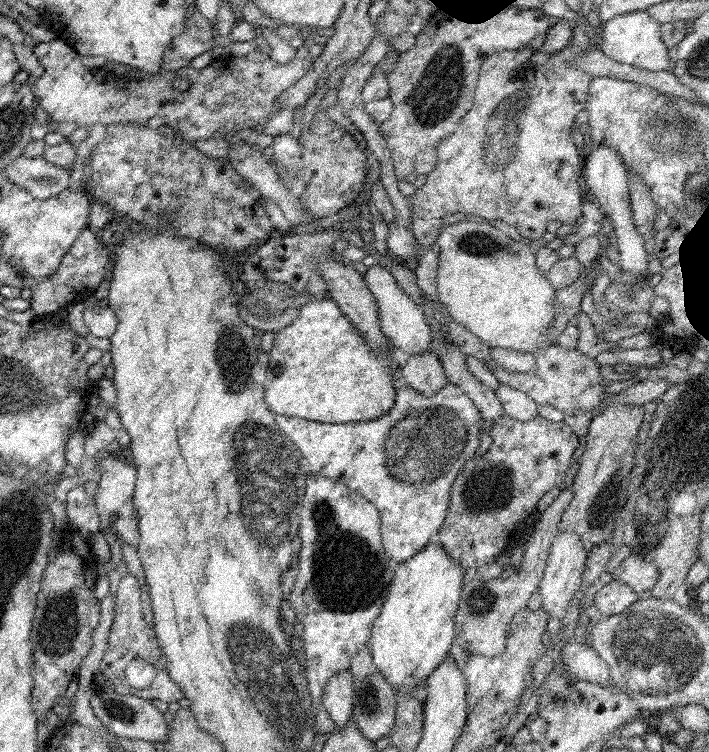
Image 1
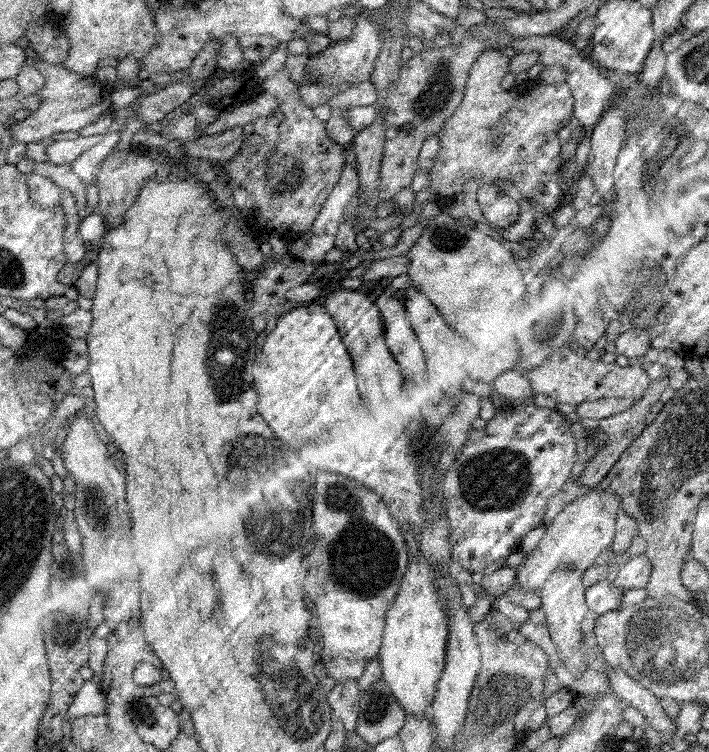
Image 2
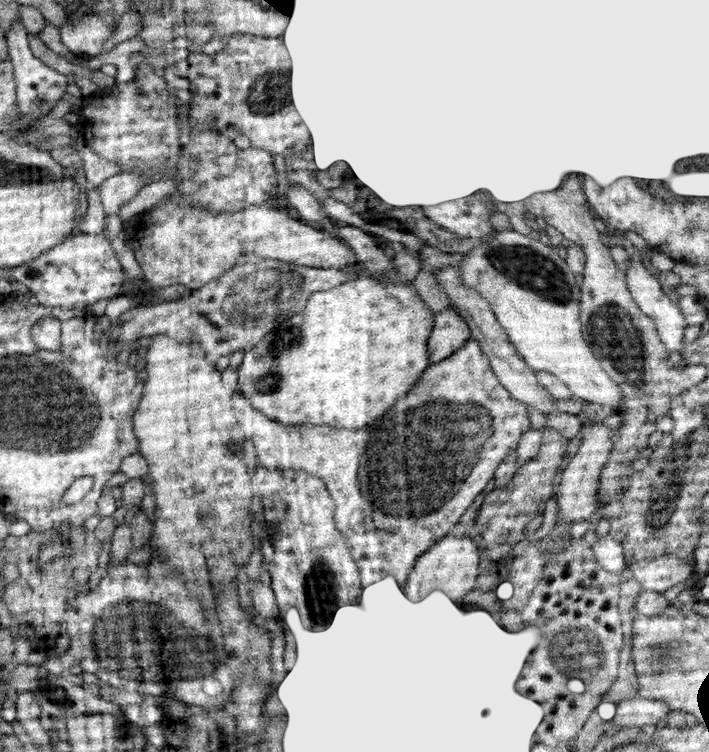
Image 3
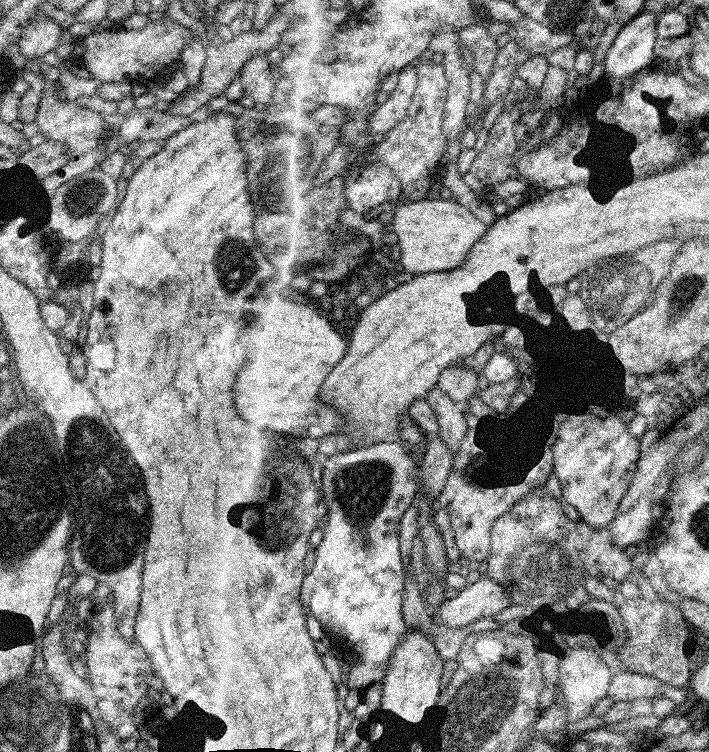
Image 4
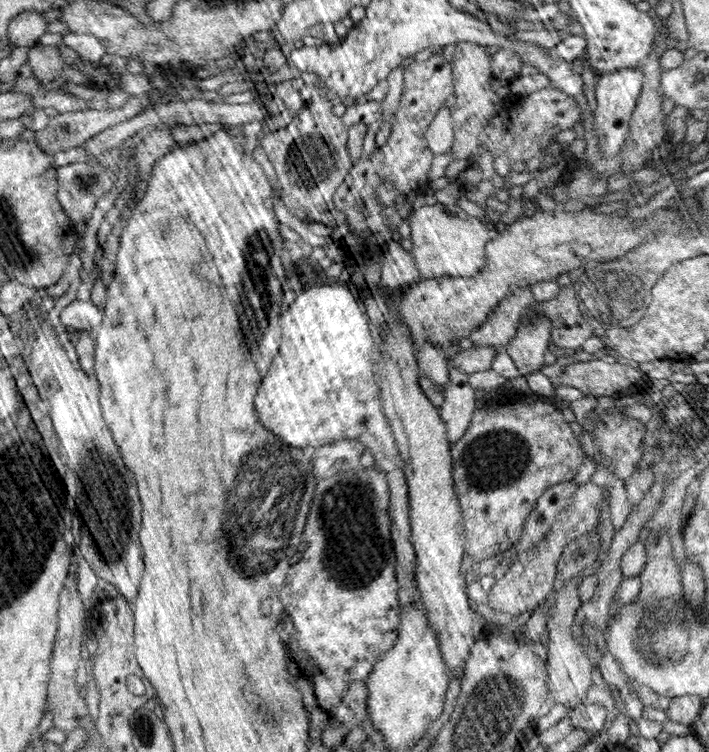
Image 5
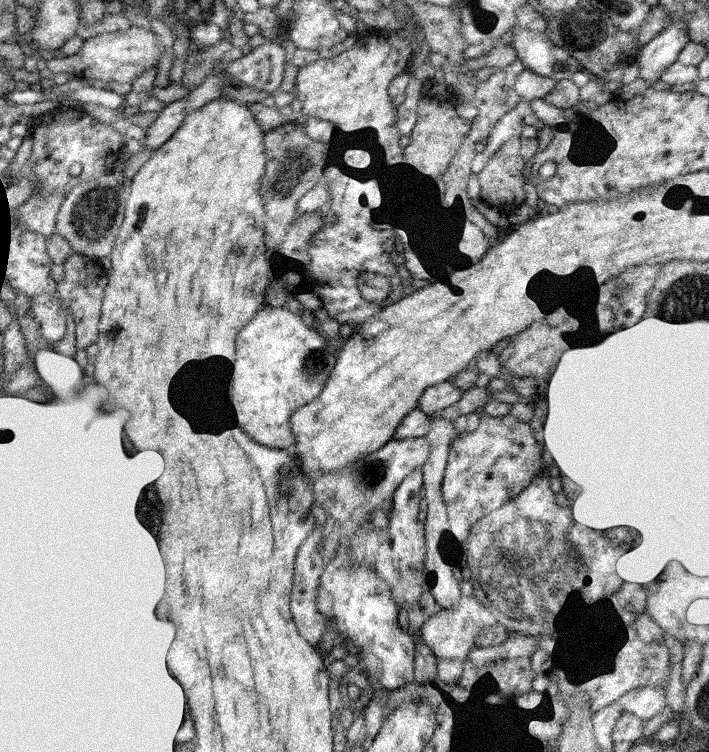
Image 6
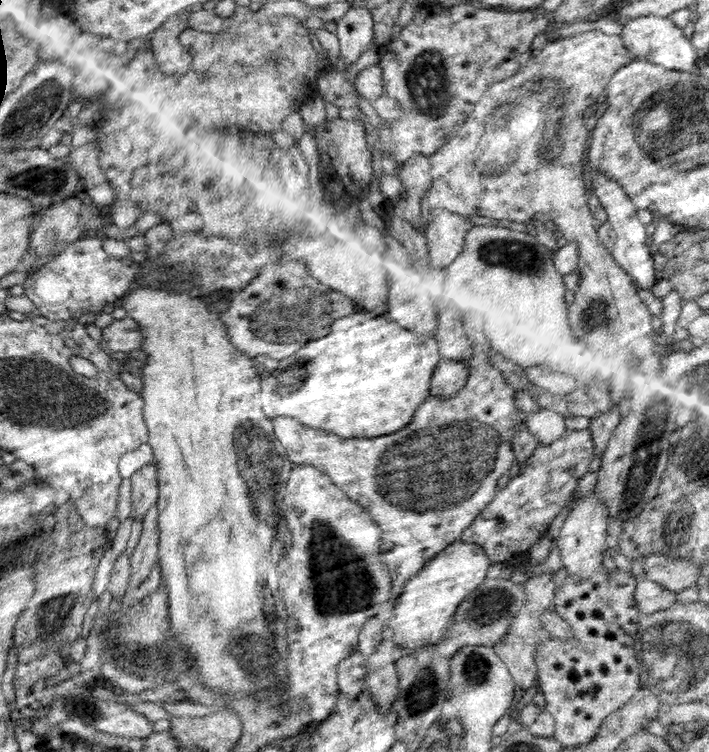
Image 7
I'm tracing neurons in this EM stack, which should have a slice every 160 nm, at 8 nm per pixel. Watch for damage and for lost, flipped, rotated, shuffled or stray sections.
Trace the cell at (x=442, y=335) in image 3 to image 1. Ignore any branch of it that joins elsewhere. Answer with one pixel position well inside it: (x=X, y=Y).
(x=424, y=373)

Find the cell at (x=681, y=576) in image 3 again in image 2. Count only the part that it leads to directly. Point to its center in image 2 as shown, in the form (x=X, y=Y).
(x=635, y=575)

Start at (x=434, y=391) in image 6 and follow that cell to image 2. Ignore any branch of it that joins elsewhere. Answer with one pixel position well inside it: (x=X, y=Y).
(x=488, y=361)

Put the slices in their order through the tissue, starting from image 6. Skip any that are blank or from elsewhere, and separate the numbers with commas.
6, 4, 5, 2, 1, 7, 3

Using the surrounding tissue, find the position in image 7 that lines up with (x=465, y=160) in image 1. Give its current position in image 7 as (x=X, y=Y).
(x=464, y=161)

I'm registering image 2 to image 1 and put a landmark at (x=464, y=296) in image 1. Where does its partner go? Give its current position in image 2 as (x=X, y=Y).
(x=456, y=301)

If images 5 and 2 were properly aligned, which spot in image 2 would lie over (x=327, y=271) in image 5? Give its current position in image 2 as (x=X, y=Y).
(x=306, y=294)

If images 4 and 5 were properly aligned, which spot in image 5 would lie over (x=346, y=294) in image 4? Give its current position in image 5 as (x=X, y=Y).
(x=365, y=287)

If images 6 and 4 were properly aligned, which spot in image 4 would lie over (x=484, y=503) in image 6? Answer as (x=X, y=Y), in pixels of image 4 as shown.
(x=498, y=505)

